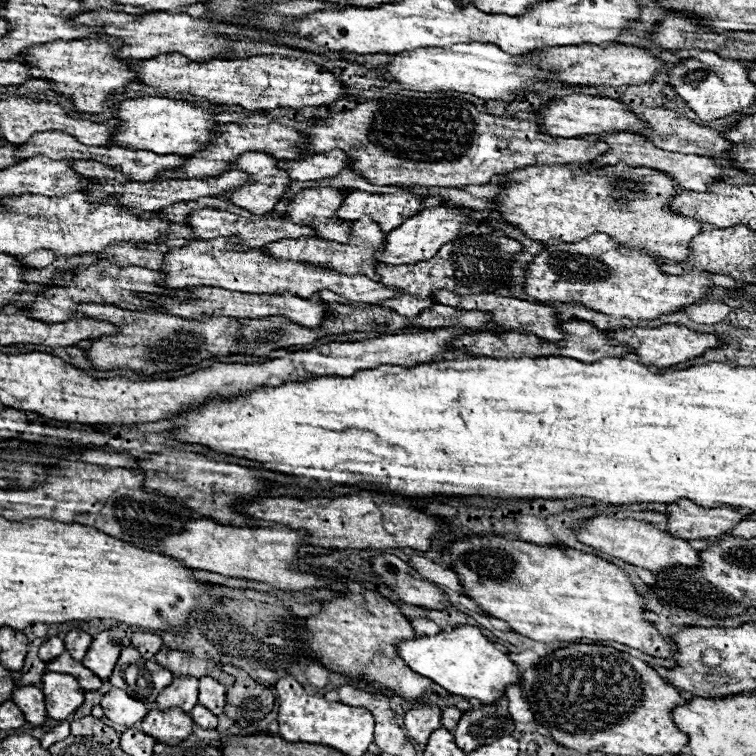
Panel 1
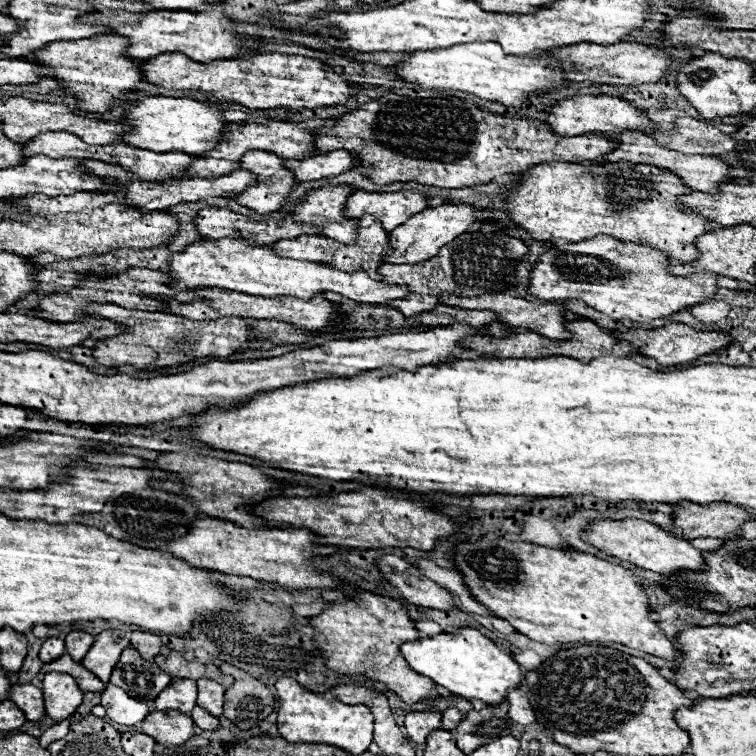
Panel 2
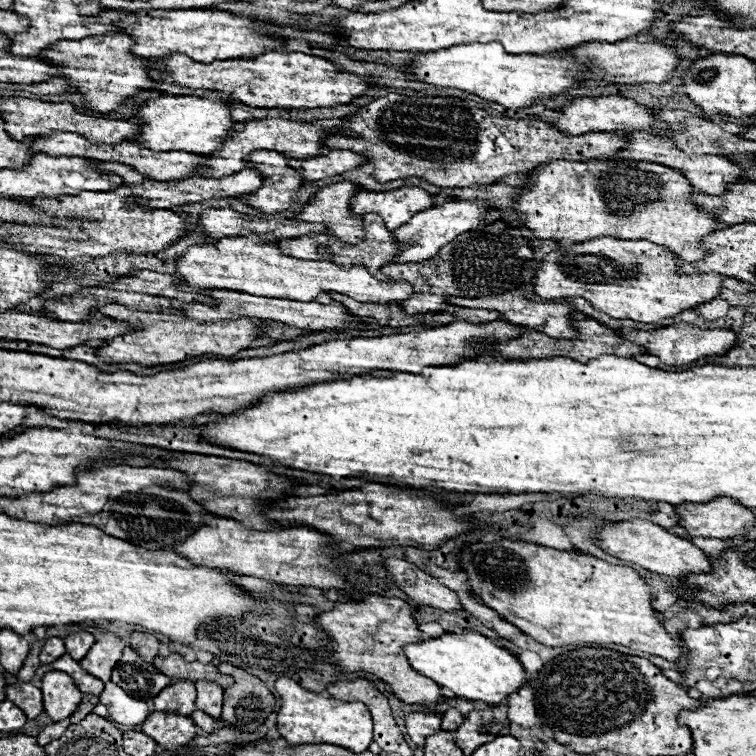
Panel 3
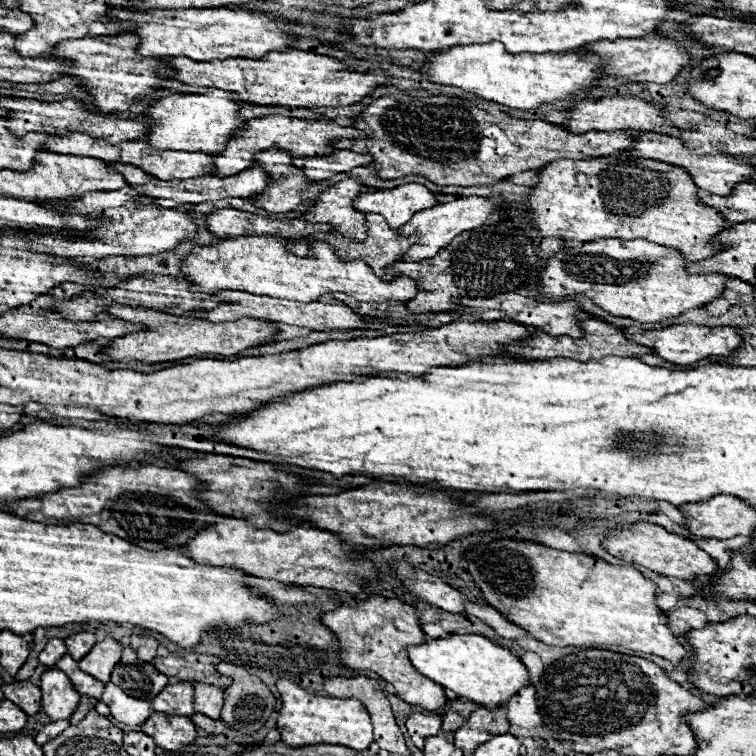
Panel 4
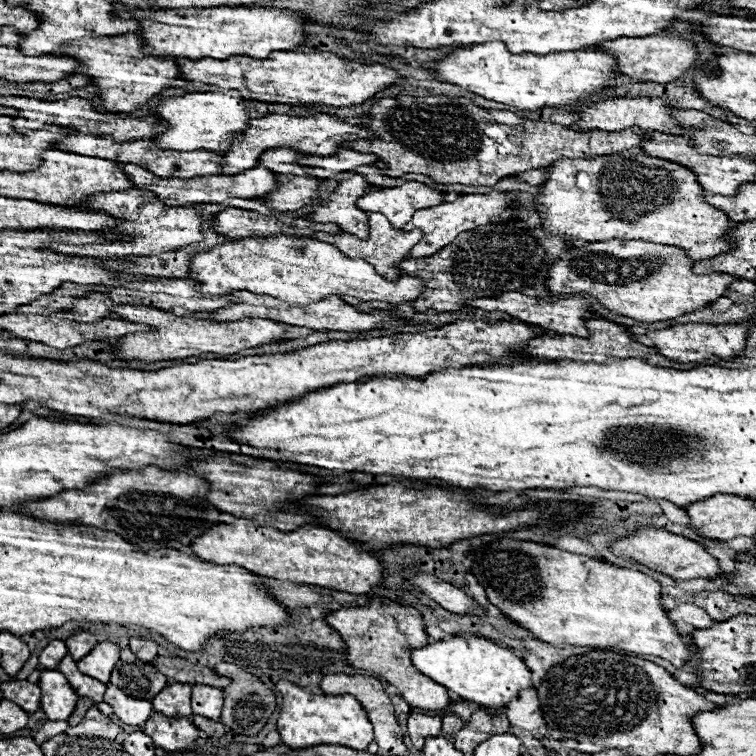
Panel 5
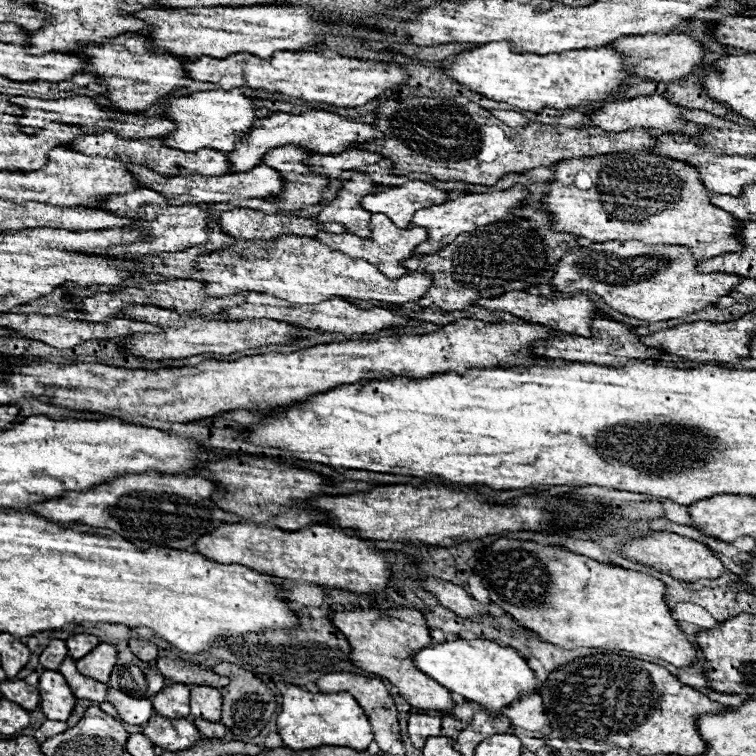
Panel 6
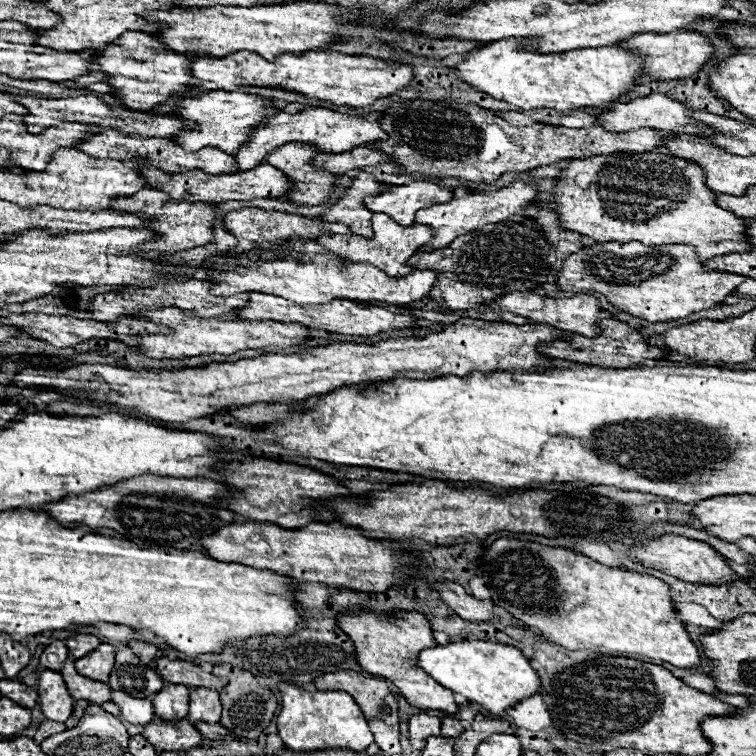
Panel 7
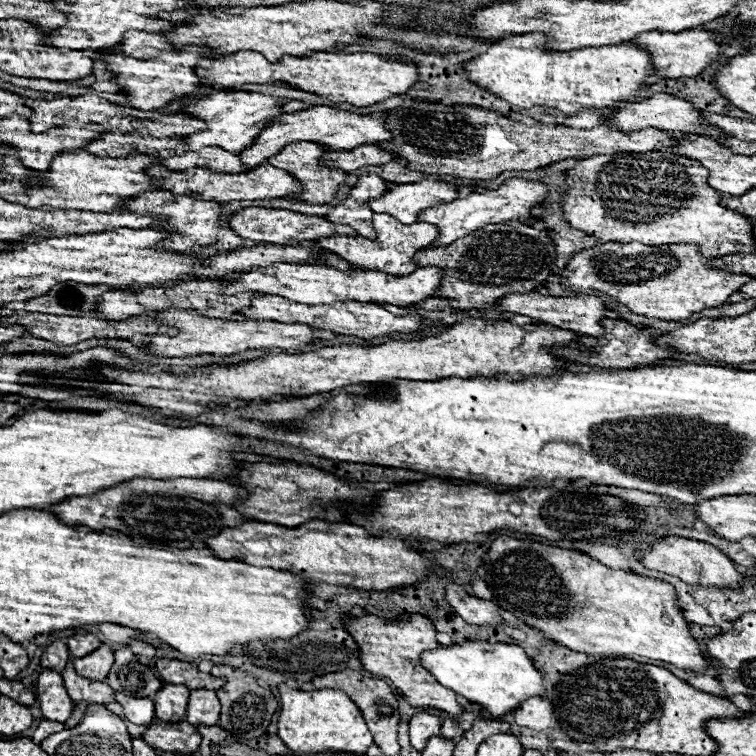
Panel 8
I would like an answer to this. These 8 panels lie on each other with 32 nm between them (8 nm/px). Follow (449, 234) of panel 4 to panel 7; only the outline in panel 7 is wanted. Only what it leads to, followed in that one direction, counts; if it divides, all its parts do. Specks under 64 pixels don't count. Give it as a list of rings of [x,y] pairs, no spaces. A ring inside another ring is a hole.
[[[512,182],[506,188],[500,188],[496,192],[482,192],[482,194],[468,194],[466,198],[454,198],[446,204],[436,204],[432,208],[424,208],[416,214],[414,222],[416,224],[426,224],[432,228],[434,236],[430,240],[430,244],[424,244],[418,252],[432,252],[434,248],[444,248],[446,244],[450,244],[454,238],[466,234],[466,232],[474,232],[486,224],[498,224],[504,222],[520,212],[526,210],[526,206],[534,200],[536,190],[532,184],[524,184],[524,182]]]

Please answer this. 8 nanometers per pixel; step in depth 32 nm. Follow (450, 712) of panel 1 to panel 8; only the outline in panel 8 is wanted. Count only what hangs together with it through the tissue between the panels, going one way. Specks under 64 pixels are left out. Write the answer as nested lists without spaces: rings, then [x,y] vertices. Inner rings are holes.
[[[444,720],[442,722],[442,738],[452,738],[452,740],[456,740],[456,738],[460,738],[464,734],[464,730],[460,728],[460,724],[458,722],[454,722],[454,720]]]

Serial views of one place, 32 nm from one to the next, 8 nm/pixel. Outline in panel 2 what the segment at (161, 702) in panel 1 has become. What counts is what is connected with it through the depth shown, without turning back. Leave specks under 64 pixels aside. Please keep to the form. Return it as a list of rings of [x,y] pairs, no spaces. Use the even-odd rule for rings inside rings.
[[[172,680],[154,700],[156,710],[180,710],[190,714],[196,706],[196,680]]]

